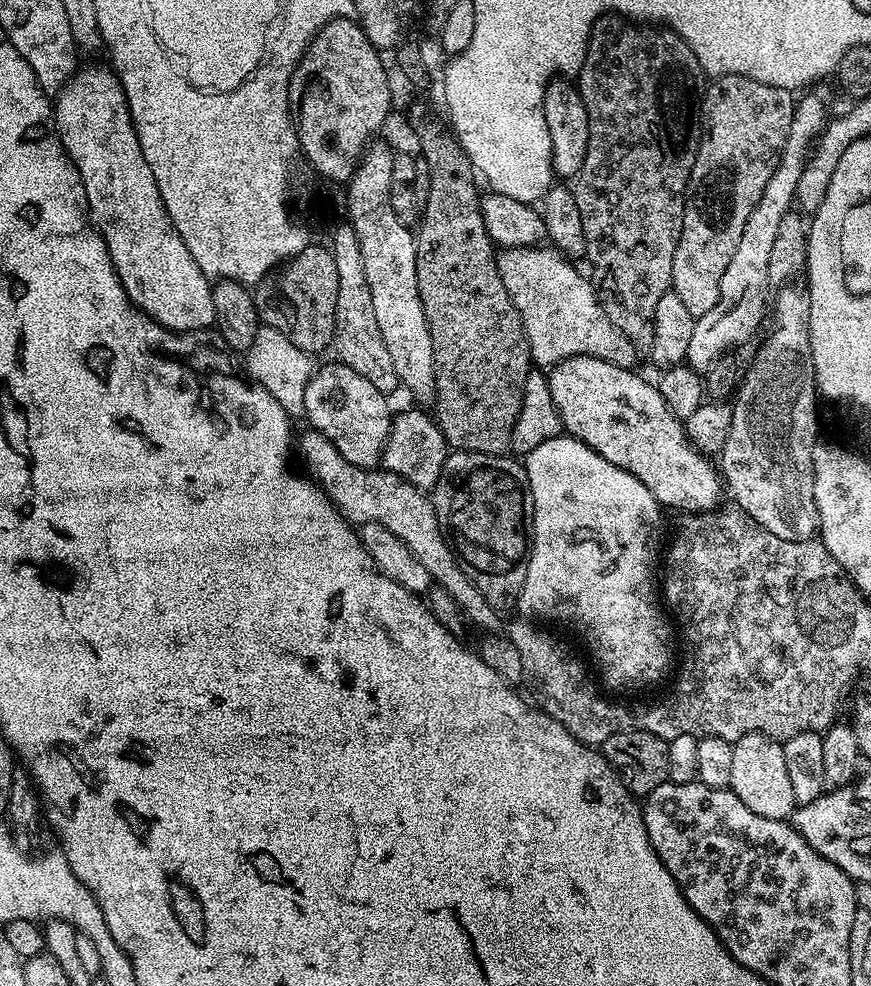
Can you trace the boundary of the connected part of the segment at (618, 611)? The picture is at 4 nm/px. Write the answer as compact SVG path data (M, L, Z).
M561 434L550 438L550 442L542 442L542 446L538 446L538 450L527 453L526 459L523 461L522 467L526 475L528 475L528 494L530 497L530 551L528 553L528 565L526 566L526 582L520 587L520 595L518 597L518 612L521 617L535 618L537 621L549 620L552 624L561 624L564 628L569 628L572 632L577 632L582 639L588 643L588 652L592 655L592 660L596 663L596 668L600 671L600 676L604 679L603 687L608 688L648 688L651 684L656 684L668 671L671 673L674 668L674 660L672 664L672 636L674 640L674 632L670 627L669 621L666 619L665 609L662 607L661 601L658 599L658 565L662 560L662 544L660 548L660 512L662 513L662 505L654 498L654 494L650 494L650 490L646 490L646 486L626 470L622 470L618 466L614 466L614 462L606 462L606 458L602 458L594 450L590 450L582 441L575 440L572 436Z

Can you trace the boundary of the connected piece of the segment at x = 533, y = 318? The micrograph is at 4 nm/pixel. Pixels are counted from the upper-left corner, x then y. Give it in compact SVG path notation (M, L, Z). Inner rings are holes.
M548 246L505 248L497 255L496 268L518 310L533 361L555 366L575 356L593 356L619 368L632 368L638 359L636 347L604 313L593 281L572 264Z

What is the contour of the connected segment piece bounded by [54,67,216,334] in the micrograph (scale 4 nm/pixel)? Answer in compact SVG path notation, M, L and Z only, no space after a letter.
M84 68L73 75L71 81L64 85L54 100L54 127L57 136L60 138L60 145L66 149L68 156L72 160L73 166L78 170L78 174L84 183L86 190L86 198L88 199L88 214L100 236L104 239L105 246L108 247L108 253L112 259L114 270L118 274L118 278L122 282L122 286L126 290L128 300L135 308L139 308L141 312L152 317L156 323L162 325L170 332L177 334L196 334L199 328L211 329L216 322L214 314L214 298L212 297L213 281L209 280L206 274L202 274L202 270L198 266L198 262L194 262L194 257L190 255L190 250L186 250L186 242L182 242L182 238L178 234L178 230L174 226L174 222L170 222L170 214L166 210L166 206L162 202L162 194L158 194L158 182L154 182L154 174L150 174L150 166L146 166L146 158L144 152L140 149L138 142L138 134L134 130L134 122L132 121L132 111L128 105L128 99L124 93L124 88L120 85L120 80L116 77L115 71L104 68Z

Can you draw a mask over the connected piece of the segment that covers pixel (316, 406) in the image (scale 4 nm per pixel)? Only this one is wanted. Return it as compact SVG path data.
M334 362L334 364L328 364L323 368L324 365L313 372L312 381L308 383L306 402L304 403L306 420L309 420L320 431L317 433L323 439L329 440L334 445L338 454L342 454L342 458L346 458L346 462L350 462L359 468L375 469L384 459L384 447L392 429L394 408L388 405L389 397L380 393L373 383L362 378L362 375L355 373L346 364Z

